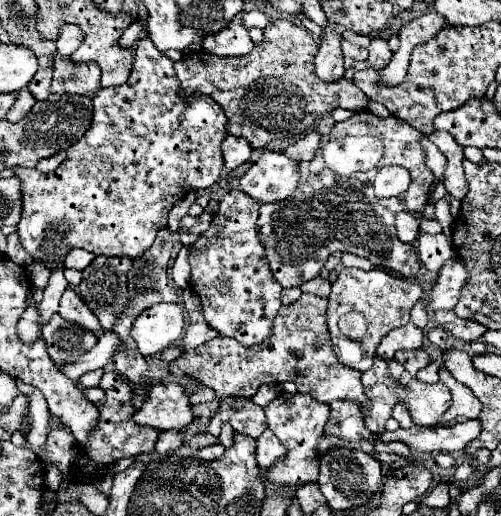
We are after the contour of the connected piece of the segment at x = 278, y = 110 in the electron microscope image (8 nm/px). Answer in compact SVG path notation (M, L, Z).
M278 20L266 26L262 42L254 44L254 48L244 56L210 56L204 50L192 50L184 52L182 60L174 64L174 70L180 80L180 94L184 102L196 94L210 96L224 110L226 130L230 134L246 138L252 148L264 148L268 142L278 138L294 140L304 136L324 114L330 114L334 108L346 108L354 112L362 112L366 108L364 92L352 80L342 76L336 82L324 82L316 76L314 52L318 52L318 44L304 28L288 20Z

